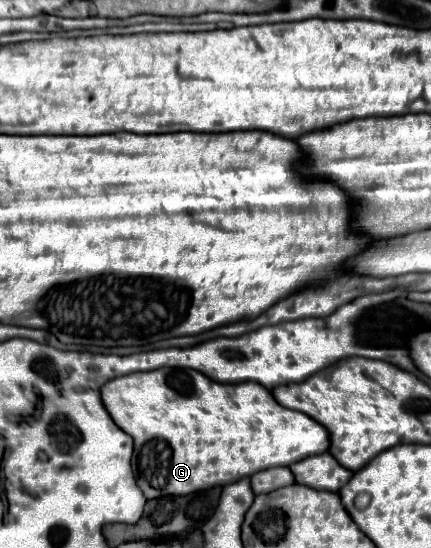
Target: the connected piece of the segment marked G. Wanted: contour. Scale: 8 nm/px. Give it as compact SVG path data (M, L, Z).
M158 368L158 370L150 370L150 372L134 372L134 374L126 374L120 378L114 378L110 382L106 382L102 386L102 402L108 410L108 414L112 416L112 420L134 438L134 456L132 456L132 468L136 472L136 480L138 486L142 488L142 492L146 494L146 498L158 498L158 496L184 496L184 494L192 494L192 492L202 492L214 486L226 486L232 484L240 478L252 476L260 470L272 468L272 466L292 466L294 462L300 462L308 456L314 454L322 454L328 450L328 432L322 424L316 424L316 420L310 420L310 416L304 416L302 412L296 410L288 410L284 406L280 406L276 402L276 398L272 396L272 392L260 384L254 382L242 382L242 384L220 384L210 380L208 376L196 372L196 370L178 370L178 368Z

